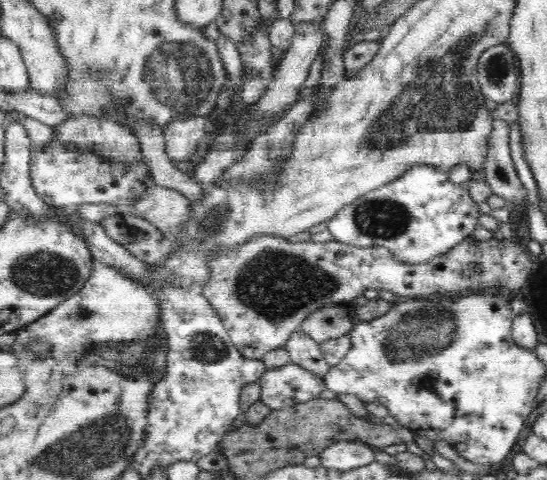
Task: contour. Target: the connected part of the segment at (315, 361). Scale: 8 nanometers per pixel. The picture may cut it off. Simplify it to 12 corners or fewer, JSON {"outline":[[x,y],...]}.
{"outline":[[294,330],[284,349],[291,362],[324,377],[331,367],[320,344]]}

